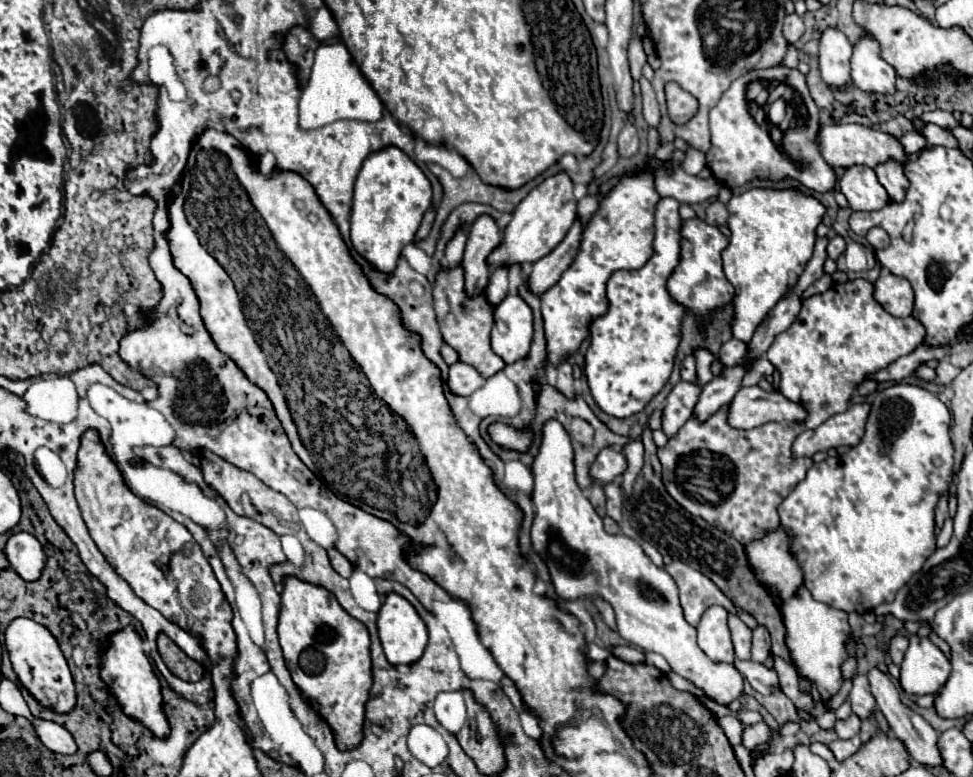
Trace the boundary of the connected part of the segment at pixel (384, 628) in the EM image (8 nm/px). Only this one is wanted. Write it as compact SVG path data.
M388 593L384 605L378 611L378 635L386 653L386 659L392 665L402 665L402 663L414 663L422 657L422 651L428 643L428 633L426 625L416 613L416 609L410 605L408 599L404 599L398 593Z

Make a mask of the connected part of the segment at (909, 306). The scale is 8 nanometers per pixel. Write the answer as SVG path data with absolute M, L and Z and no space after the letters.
M882 275L874 283L876 301L894 317L908 317L914 309L914 291L908 279L898 275Z

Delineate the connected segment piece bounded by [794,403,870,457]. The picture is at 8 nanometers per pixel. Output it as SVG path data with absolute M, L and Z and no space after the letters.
M856 403L850 405L844 413L826 419L820 427L800 431L798 439L794 441L794 455L812 457L814 453L828 451L830 447L858 445L864 437L868 415L870 403Z

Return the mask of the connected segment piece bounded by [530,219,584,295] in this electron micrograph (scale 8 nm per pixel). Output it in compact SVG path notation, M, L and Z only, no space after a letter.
M576 219L570 231L566 233L566 237L558 243L558 247L534 263L530 273L530 289L536 295L542 295L546 289L550 289L560 279L560 275L572 265L580 249L582 231L584 231L584 225L580 219Z

